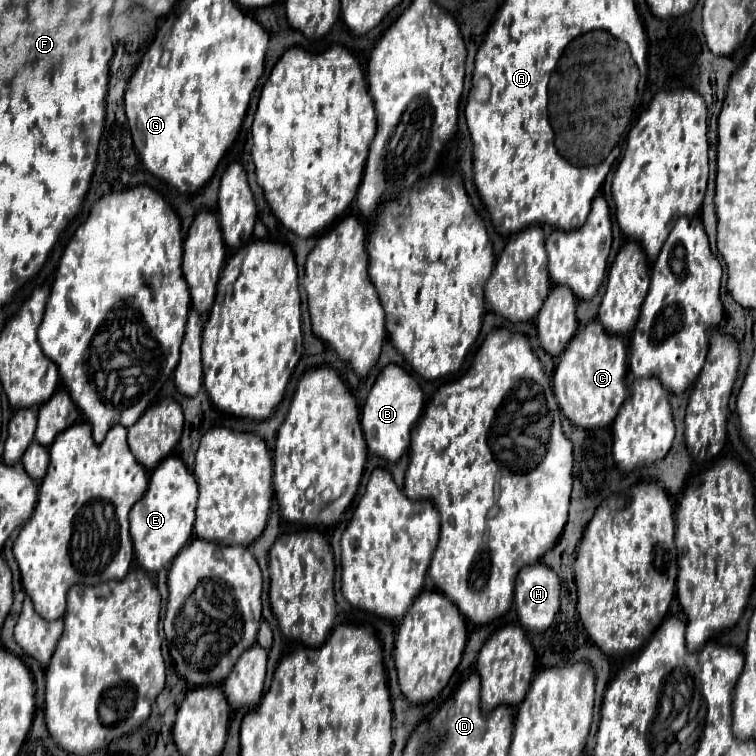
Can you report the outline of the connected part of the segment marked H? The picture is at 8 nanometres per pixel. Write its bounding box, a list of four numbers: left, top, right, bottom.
[515,562,561,632]

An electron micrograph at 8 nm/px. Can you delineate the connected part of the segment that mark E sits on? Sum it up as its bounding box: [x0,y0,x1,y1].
[131,456,199,572]

